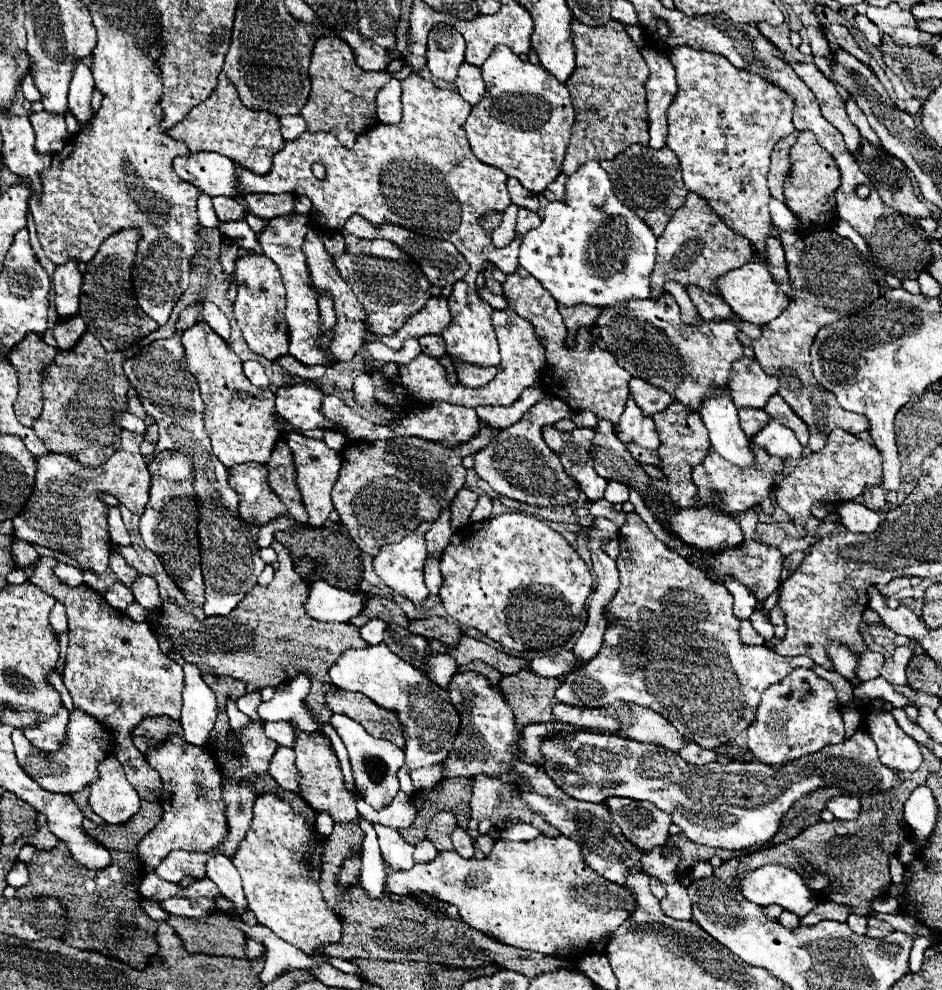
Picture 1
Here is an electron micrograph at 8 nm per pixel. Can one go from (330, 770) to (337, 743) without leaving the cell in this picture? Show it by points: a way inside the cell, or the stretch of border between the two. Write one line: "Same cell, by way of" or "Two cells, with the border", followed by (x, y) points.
Two cells, with the border (331, 745), (332, 749), (336, 753), (336, 756), (338, 757), (338, 760), (340, 761), (346, 789), (356, 794)

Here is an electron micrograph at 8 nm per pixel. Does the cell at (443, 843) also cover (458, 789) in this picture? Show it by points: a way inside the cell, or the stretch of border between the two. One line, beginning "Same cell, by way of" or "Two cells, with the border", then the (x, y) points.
Two cells, with the border (426, 839), (427, 826), (437, 812), (453, 812), (456, 816), (458, 827)

